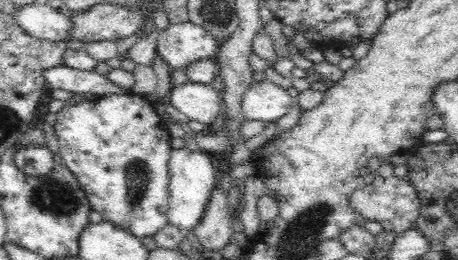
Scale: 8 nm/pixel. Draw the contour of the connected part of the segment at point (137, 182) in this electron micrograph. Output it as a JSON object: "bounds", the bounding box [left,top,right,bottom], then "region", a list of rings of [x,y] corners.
{"bounds":[54,94,171,238],"region":[[[108,94],[102,97],[97,97],[96,100],[80,100],[75,105],[66,104],[58,113],[56,113],[56,123],[54,123],[54,130],[59,140],[60,155],[62,155],[63,163],[77,178],[79,185],[85,192],[89,199],[91,209],[99,211],[104,220],[112,222],[112,224],[130,232],[133,236],[138,238],[151,237],[161,227],[164,227],[169,222],[167,213],[169,206],[169,169],[168,162],[171,157],[171,135],[165,128],[166,123],[161,119],[156,112],[153,103],[148,102],[146,98],[138,94],[122,94],[114,95]]]}

